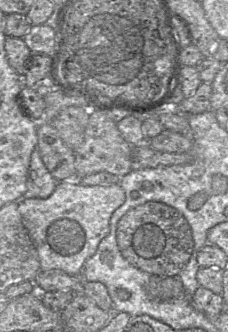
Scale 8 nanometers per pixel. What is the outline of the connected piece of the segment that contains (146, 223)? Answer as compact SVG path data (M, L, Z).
M149 201L130 209L118 222L117 244L122 256L151 276L178 276L188 264L194 248L191 227L174 207Z

